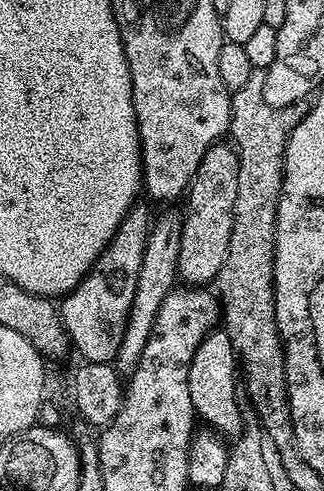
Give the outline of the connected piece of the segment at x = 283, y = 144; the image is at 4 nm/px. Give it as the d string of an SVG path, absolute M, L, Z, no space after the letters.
M252 69L249 81L231 95L230 141L239 156L237 200L233 208L232 232L228 254L217 277L217 297L221 303L221 322L232 344L239 344L235 357L257 358L257 362L277 348L277 362L283 359L283 342L279 338L275 315L275 225L277 204L283 191L283 158L293 128L307 114L306 101L285 108L273 108L263 99L262 70Z

